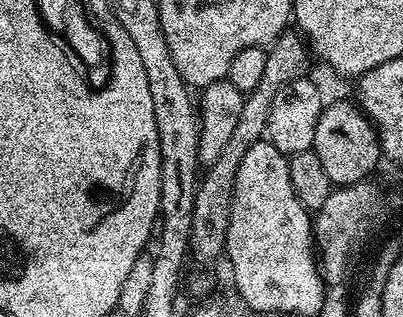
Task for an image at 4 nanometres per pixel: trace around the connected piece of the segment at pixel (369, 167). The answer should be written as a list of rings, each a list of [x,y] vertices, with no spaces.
[[[344,100],[326,105],[319,116],[319,124],[315,124],[315,140],[313,150],[323,160],[323,168],[327,168],[330,183],[339,180],[339,186],[350,186],[356,182],[366,181],[369,173],[377,166],[377,161],[382,161],[381,141],[377,138],[377,127],[370,122],[361,107],[352,101]]]

